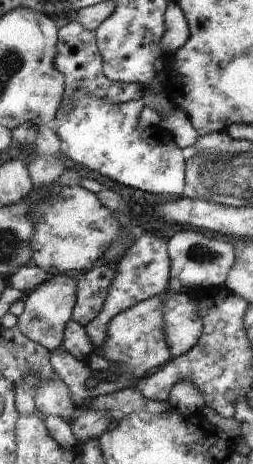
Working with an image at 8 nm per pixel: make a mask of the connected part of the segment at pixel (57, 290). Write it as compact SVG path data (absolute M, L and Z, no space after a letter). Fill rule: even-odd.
M66 273L51 275L51 277L37 286L25 298L25 309L17 320L17 327L20 332L47 348L50 352L62 344L63 332L66 323L71 319L71 314L76 304L76 284L75 277L70 277Z

